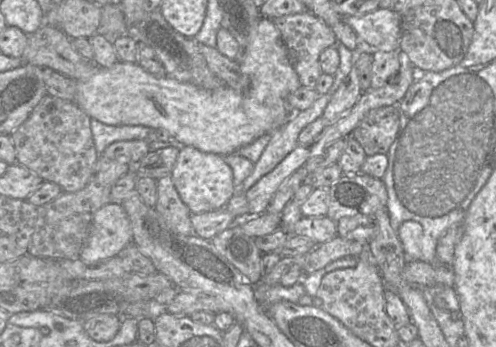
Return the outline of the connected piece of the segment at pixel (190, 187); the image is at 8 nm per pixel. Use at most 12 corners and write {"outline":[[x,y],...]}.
{"outline":[[180,148],[169,176],[193,214],[235,193],[224,156]]}

